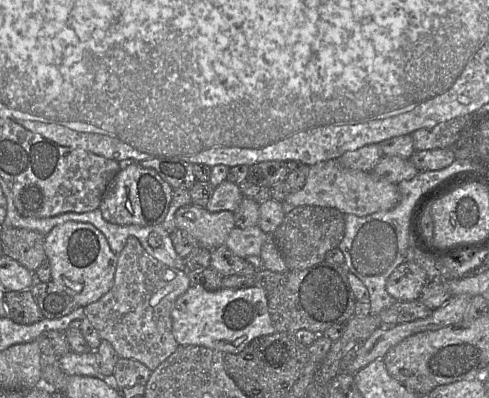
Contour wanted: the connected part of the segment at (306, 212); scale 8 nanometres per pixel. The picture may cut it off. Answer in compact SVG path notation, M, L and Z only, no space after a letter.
M299 206L285 217L271 237L289 271L304 270L325 260L327 252L337 248L345 234L345 216L330 207Z

